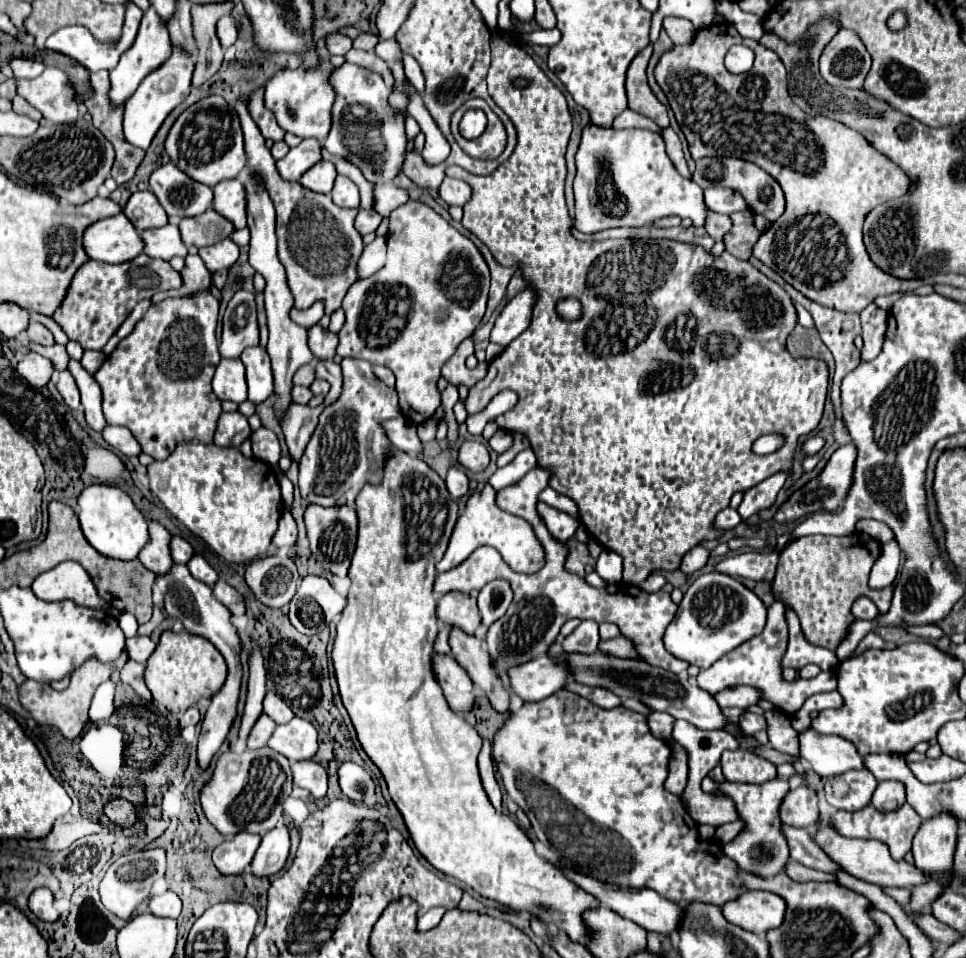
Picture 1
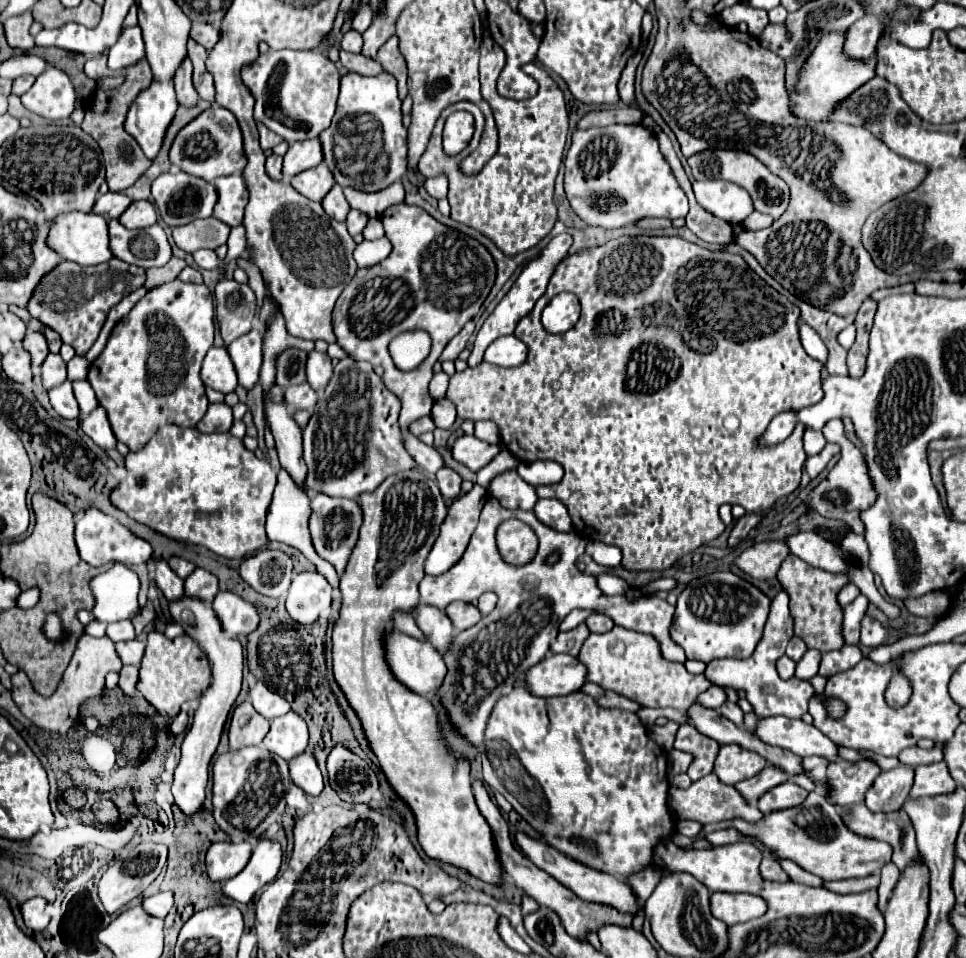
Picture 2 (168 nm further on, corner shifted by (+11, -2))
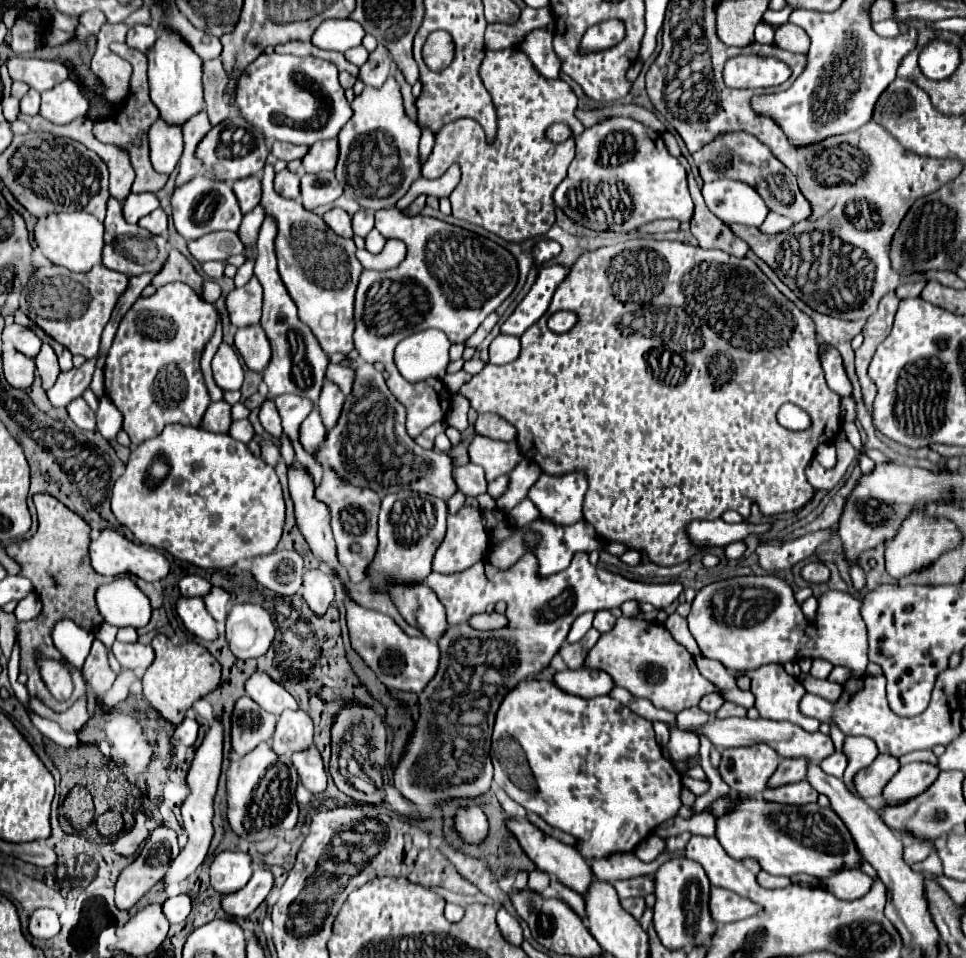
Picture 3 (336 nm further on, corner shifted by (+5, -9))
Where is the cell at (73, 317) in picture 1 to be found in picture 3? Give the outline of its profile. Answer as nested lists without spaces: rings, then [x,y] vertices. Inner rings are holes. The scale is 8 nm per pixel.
[[[56,264],[38,266],[26,280],[20,296],[20,310],[38,324],[48,336],[66,346],[72,354],[94,358],[100,346],[100,334],[110,320],[118,296],[126,290],[128,276],[98,264],[88,272],[76,274]]]

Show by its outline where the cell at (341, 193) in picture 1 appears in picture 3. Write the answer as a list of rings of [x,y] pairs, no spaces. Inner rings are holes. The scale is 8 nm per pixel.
[[[334,208],[334,210],[326,212],[326,214],[322,216],[322,220],[326,220],[326,222],[328,222],[328,226],[330,226],[338,236],[342,236],[342,238],[352,238],[350,216],[348,216],[344,210]]]

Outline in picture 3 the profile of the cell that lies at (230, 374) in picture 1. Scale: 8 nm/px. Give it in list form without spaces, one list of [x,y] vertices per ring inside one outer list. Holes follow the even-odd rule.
[[[222,342],[218,352],[214,354],[212,370],[214,370],[214,380],[222,390],[240,390],[244,380],[244,370],[238,354],[226,342]]]

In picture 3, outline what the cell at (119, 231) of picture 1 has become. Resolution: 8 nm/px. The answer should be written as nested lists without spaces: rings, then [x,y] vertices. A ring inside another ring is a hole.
[[[58,212],[38,218],[34,226],[34,242],[44,252],[44,256],[58,266],[64,266],[72,272],[86,272],[92,266],[102,262],[102,240],[104,226],[100,220],[86,212]]]

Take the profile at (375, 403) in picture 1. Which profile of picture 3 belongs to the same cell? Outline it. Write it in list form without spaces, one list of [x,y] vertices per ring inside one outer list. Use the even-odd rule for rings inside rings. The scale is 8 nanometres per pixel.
[[[364,362],[356,368],[354,390],[346,398],[342,416],[338,424],[328,432],[316,458],[322,464],[330,464],[354,486],[372,488],[382,498],[398,490],[414,490],[448,500],[452,494],[458,492],[458,486],[452,478],[452,456],[418,446],[408,436],[404,422],[406,410],[388,390],[382,372]]]

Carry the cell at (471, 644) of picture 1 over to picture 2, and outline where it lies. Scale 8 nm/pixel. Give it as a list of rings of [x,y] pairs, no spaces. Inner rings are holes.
[[[420,605],[416,609],[416,623],[436,651],[444,655],[444,651],[448,651],[448,643],[452,643],[452,637],[456,637],[456,629],[452,627],[448,615],[436,607]]]

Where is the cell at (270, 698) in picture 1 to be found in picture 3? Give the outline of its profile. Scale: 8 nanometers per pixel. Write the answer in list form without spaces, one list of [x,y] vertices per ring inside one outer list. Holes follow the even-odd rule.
[[[254,672],[246,680],[244,688],[246,688],[246,694],[260,708],[264,708],[266,712],[272,712],[276,716],[280,716],[286,708],[292,708],[292,710],[298,708],[298,704],[292,698],[292,694],[282,684],[278,684],[276,680],[272,680],[266,672]]]

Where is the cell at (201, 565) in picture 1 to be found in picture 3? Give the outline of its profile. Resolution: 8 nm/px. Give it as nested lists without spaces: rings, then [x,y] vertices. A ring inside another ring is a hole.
[[[214,586],[212,592],[204,598],[204,602],[206,602],[206,610],[212,614],[212,618],[218,622],[218,628],[222,630],[224,622],[226,622],[228,608],[230,608],[230,594],[226,590]]]

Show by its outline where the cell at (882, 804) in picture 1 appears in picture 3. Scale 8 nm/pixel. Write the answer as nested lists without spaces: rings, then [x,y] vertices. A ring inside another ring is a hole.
[[[912,762],[898,770],[890,784],[884,788],[882,804],[902,804],[922,794],[940,774],[940,768],[930,762]]]

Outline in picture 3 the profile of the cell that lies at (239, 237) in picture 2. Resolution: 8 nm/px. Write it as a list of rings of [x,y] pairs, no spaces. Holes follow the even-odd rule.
[[[260,204],[254,210],[250,210],[248,214],[244,214],[244,220],[242,220],[242,226],[240,226],[240,232],[238,232],[244,246],[248,246],[248,244],[254,246],[254,240],[258,236],[262,220],[264,220],[264,210],[262,210]]]

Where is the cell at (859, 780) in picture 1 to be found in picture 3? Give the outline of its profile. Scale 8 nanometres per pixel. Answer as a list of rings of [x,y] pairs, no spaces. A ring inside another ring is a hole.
[[[878,754],[878,758],[864,770],[860,770],[854,778],[856,790],[862,798],[878,798],[882,796],[884,786],[890,782],[890,778],[900,770],[898,758],[892,754]]]

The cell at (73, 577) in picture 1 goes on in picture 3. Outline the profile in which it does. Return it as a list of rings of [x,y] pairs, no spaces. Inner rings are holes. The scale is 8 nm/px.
[[[30,594],[18,602],[14,614],[18,620],[34,620],[40,614],[40,610],[42,610],[42,602],[38,600],[36,594]]]

